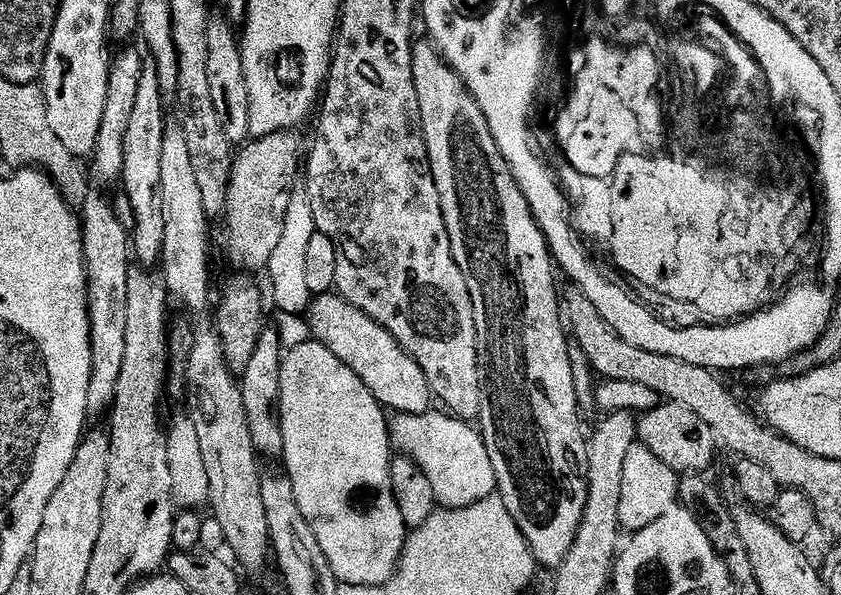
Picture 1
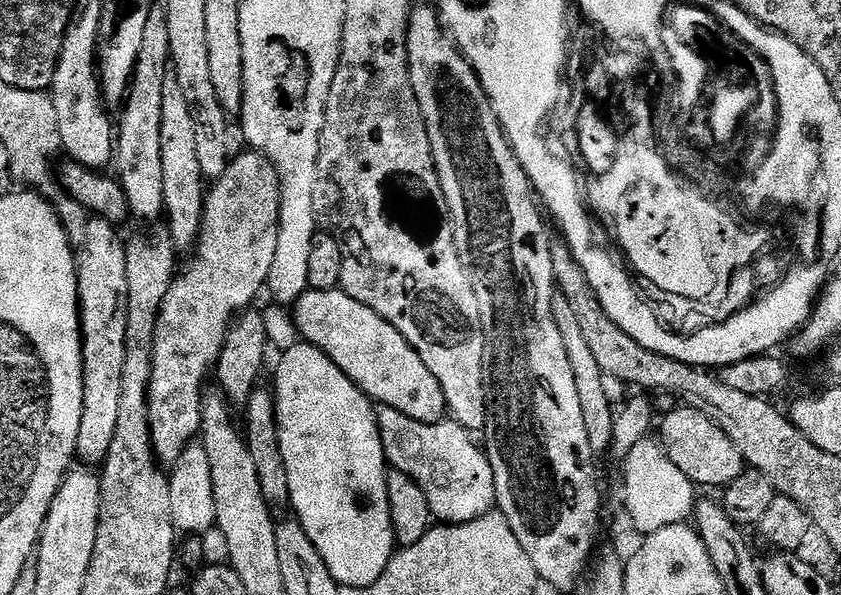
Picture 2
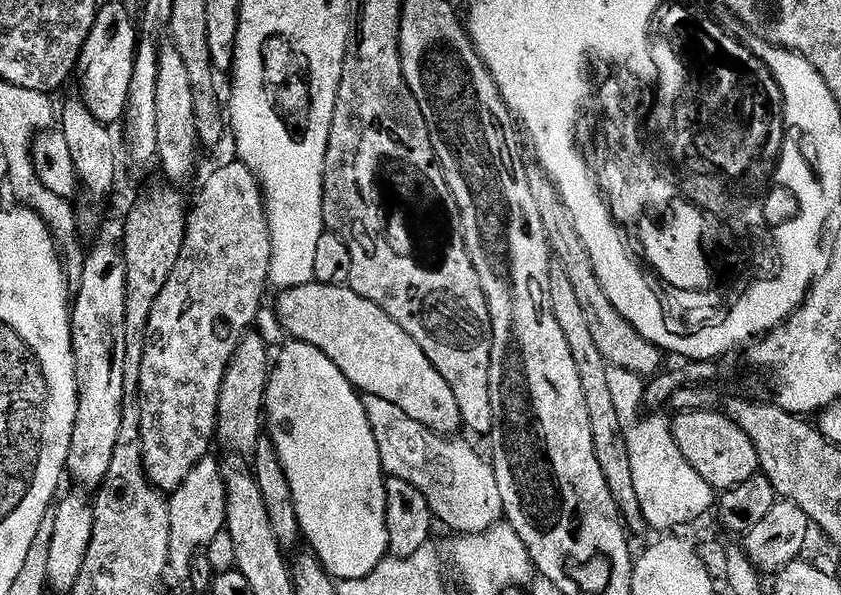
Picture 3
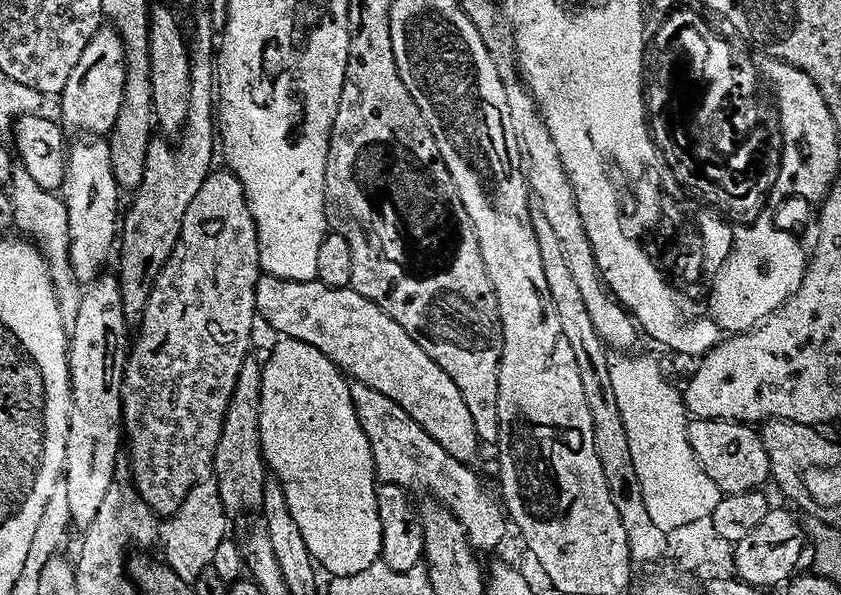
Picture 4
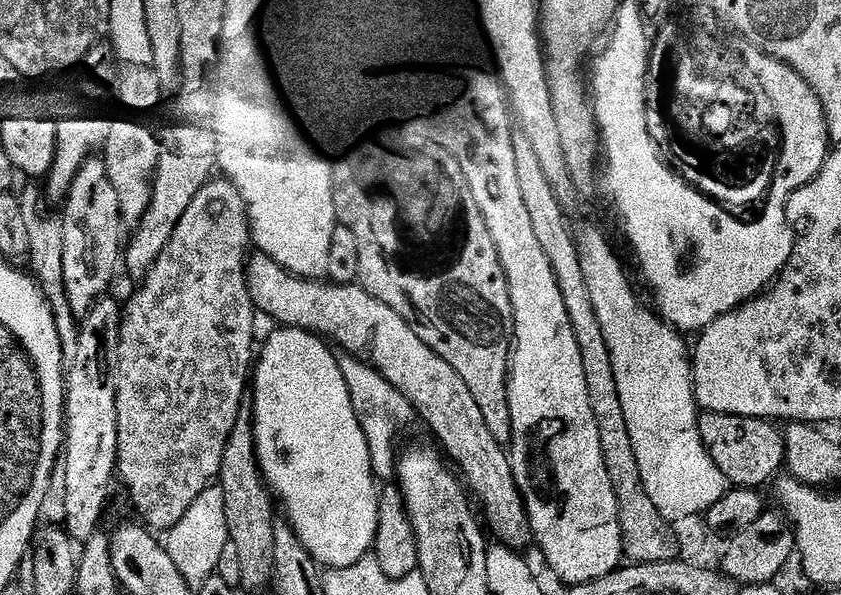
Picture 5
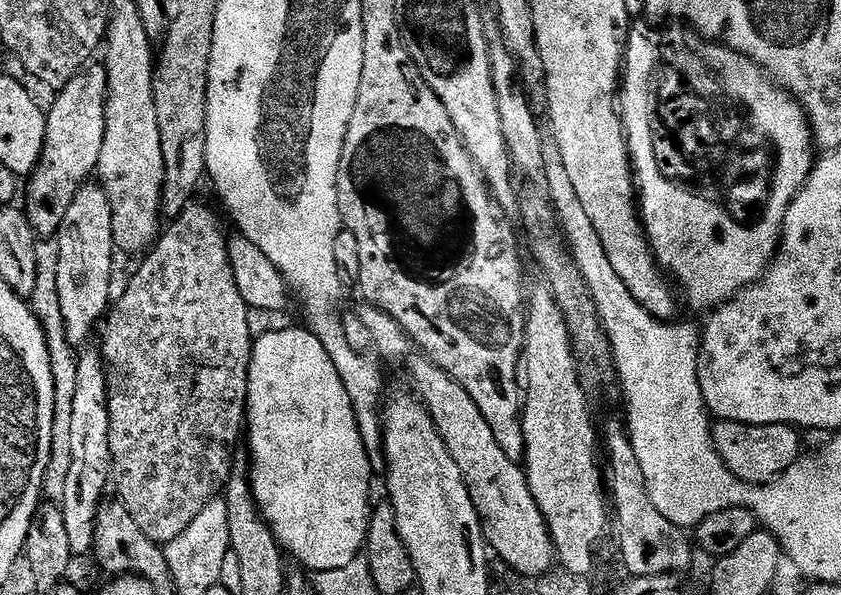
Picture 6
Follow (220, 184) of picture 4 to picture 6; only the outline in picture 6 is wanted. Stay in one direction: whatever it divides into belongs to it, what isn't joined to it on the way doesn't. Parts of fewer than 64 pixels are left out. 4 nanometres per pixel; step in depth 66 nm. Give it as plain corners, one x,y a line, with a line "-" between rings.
193,202
181,210
180,215
171,221
172,224
161,231
154,247
143,257
140,269
132,276
132,281
124,288
124,293
111,305
106,316
104,332
104,348
102,355
104,367
108,369
108,409
110,410
110,454
112,455
112,480
114,492
120,503
130,510
130,518
138,522
138,527
150,537
155,544
168,544
194,518
198,518
198,510
206,506
206,502
217,499
223,493
224,486
232,476
232,462
236,443
241,443
242,433
246,428
248,410
248,367
252,361
252,345
254,338
250,334
248,321
249,306
238,294
238,282
234,282
234,270
230,264
228,253
228,236
216,217
212,208

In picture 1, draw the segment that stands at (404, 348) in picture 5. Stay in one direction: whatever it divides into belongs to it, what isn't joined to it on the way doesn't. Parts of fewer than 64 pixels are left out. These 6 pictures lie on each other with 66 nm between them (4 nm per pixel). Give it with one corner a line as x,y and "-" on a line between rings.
339,294
317,296
306,313
311,335
334,354
342,358
374,394
376,401
393,413
422,414
433,407
434,397
426,374
419,362
400,347
400,343
362,310
358,310

